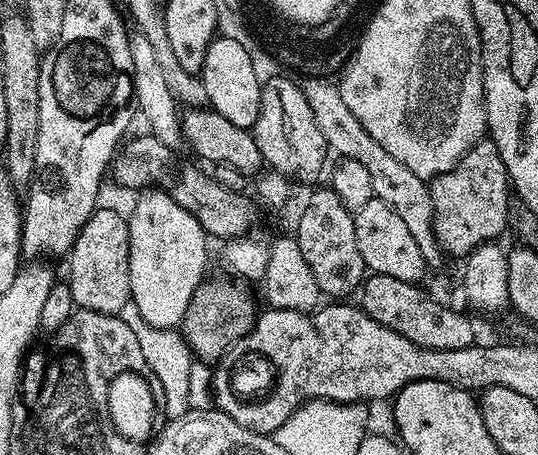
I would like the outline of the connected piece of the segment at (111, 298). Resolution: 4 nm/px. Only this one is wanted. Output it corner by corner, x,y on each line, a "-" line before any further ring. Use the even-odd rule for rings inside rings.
98,207
87,218
73,247
67,253
69,277
67,283
77,308
95,310
99,314
116,316
130,299
131,274
128,270
129,222
113,208

